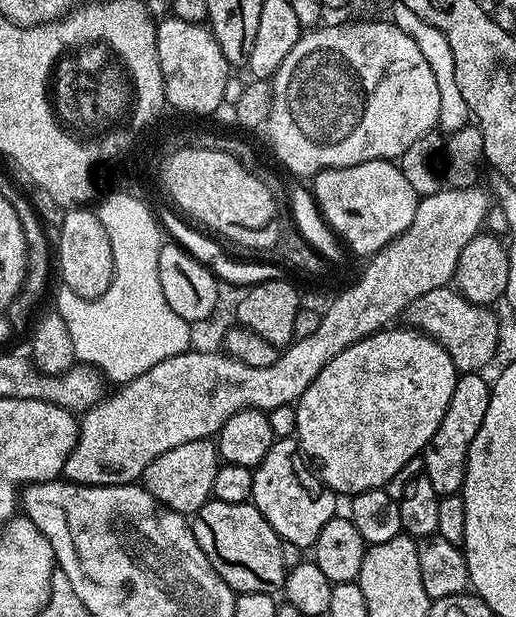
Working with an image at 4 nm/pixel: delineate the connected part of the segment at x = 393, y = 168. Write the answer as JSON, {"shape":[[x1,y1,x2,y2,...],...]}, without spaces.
{"shape":[[385,158,335,170,321,170,318,174,313,175,312,182,314,182,312,193,322,217,338,238,345,243,351,255,373,256,379,254,389,242,394,238,399,238,412,225,412,216,416,216,420,195,414,191,412,184,408,184,408,180,404,180,401,169,393,161]]}

